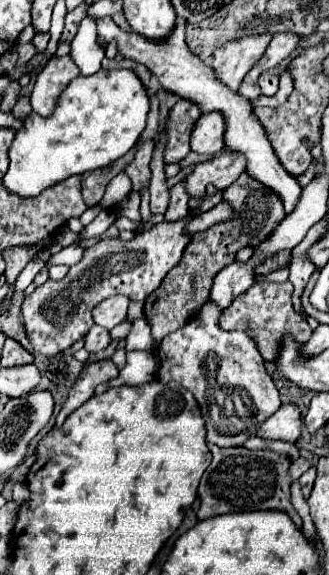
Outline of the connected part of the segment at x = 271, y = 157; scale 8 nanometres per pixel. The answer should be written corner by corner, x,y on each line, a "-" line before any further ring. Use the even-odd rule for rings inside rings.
112,17
96,19
96,27
98,27
98,37
104,39
106,45
116,41
118,53
128,57
128,59
132,59
132,61
138,61
138,63
146,65
158,77
158,81
160,81
160,85
164,89
172,91
178,97
184,97
184,99
190,99
190,101
198,103
204,113
210,113
210,111
224,113
224,117
226,117
226,133
224,133
226,147
246,155
246,159
248,159
246,171
254,179
260,179
260,183
264,183
266,187
272,187
272,191
276,191
276,195
280,195
284,199
286,213
290,213
296,207
298,197
300,197
300,185
298,185
296,177
290,175
282,167
280,159
276,157
276,153
274,153
274,149
272,149
272,145
268,141
268,133
266,133
264,125
254,115
252,103
246,97
238,95
238,91
232,91
220,79
216,79
214,69
208,67
204,61
200,61
188,49
186,41
184,41
186,23
176,23
172,33
166,39
148,39
148,37
138,35
134,31
124,31
122,27
118,27
114,23

